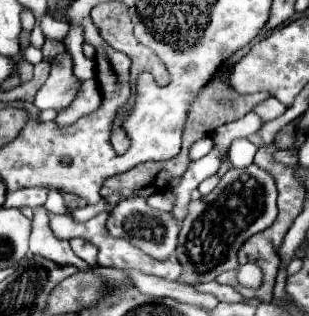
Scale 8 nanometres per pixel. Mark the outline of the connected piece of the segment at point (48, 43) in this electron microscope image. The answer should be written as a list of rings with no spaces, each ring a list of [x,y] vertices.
[[[45,39],[45,45],[41,47],[41,51],[43,51],[45,59],[51,61],[55,55],[59,55],[59,53],[65,51],[65,45],[61,41],[55,41],[55,39]]]

